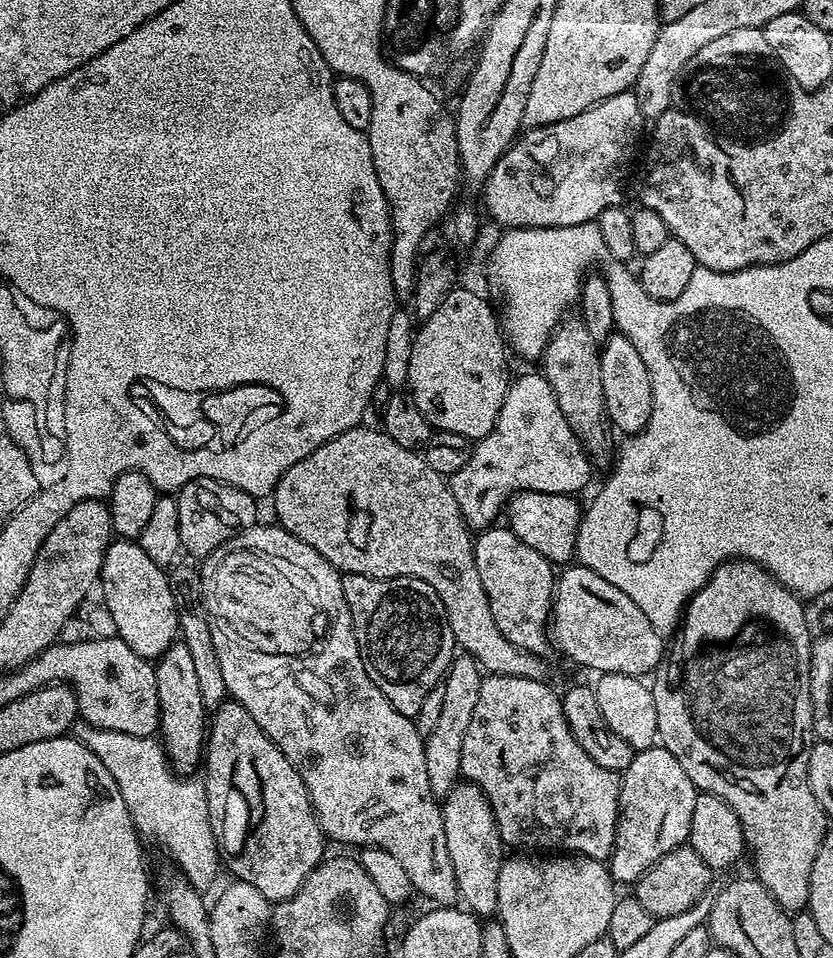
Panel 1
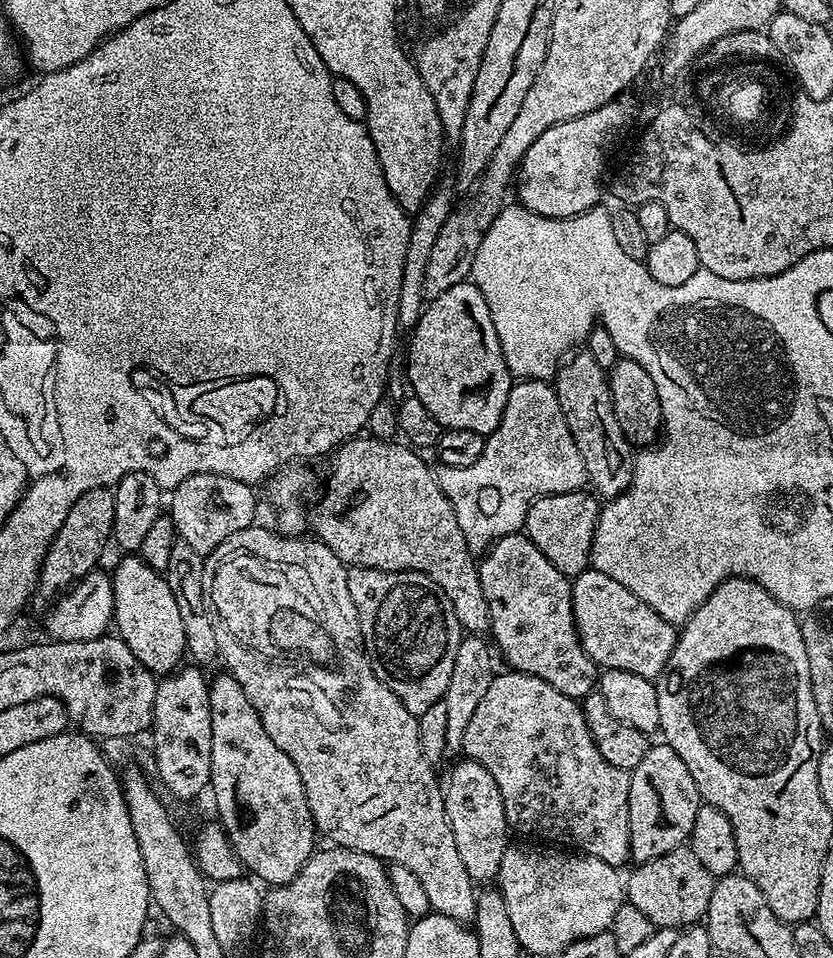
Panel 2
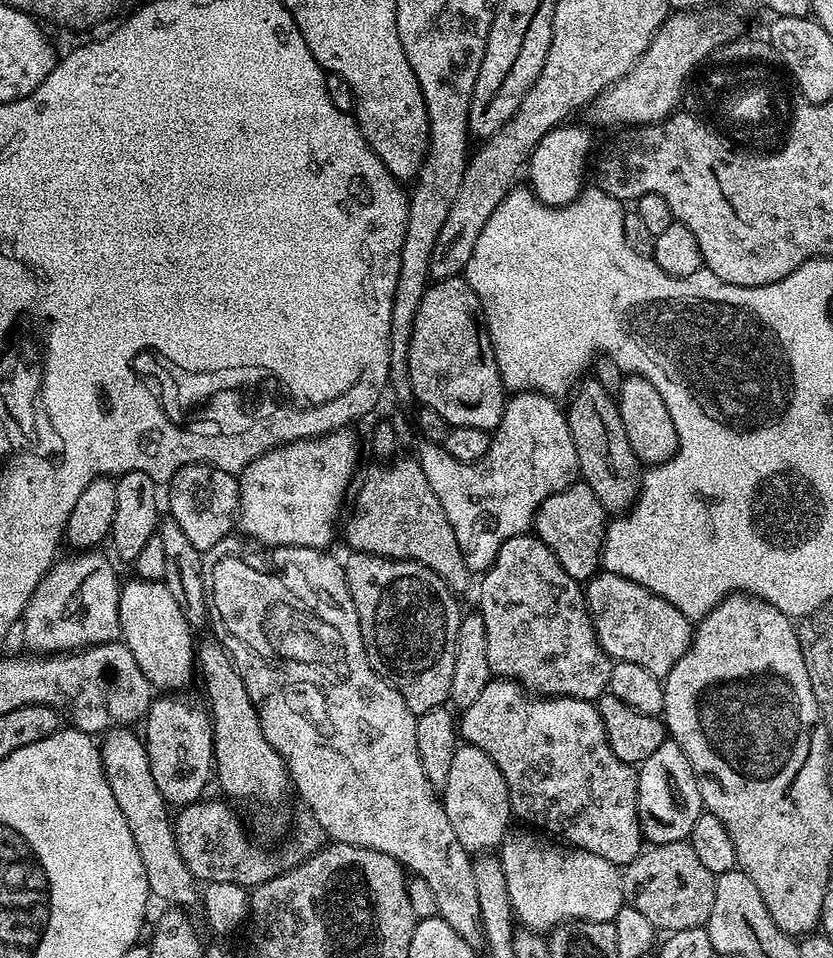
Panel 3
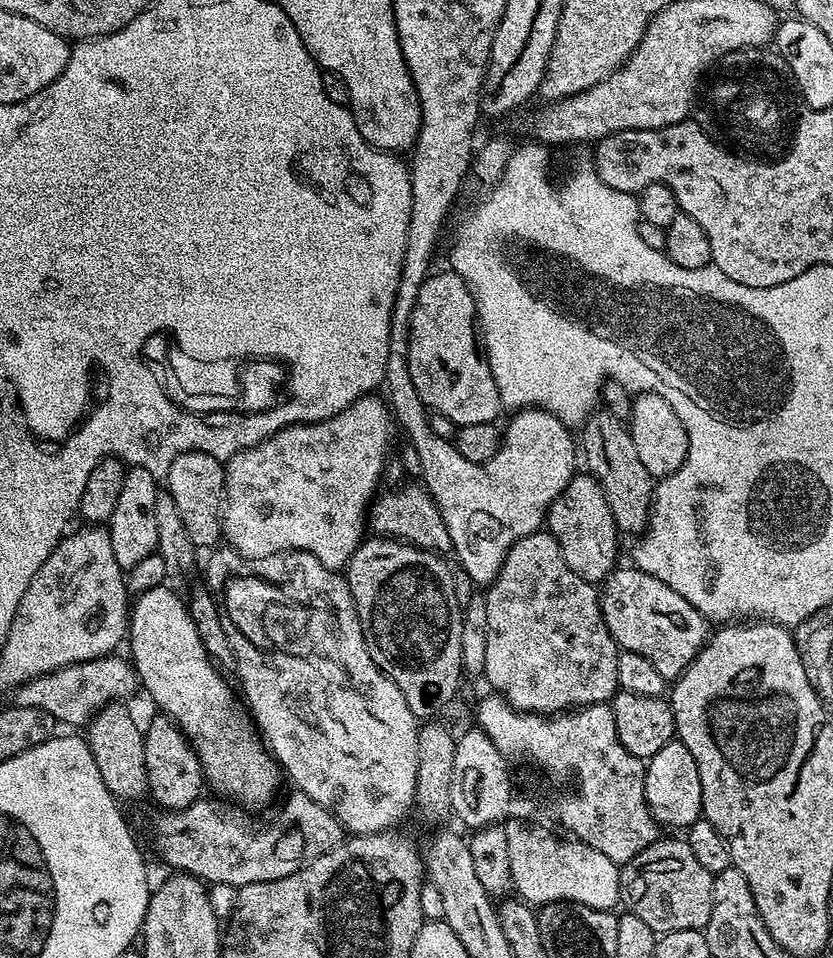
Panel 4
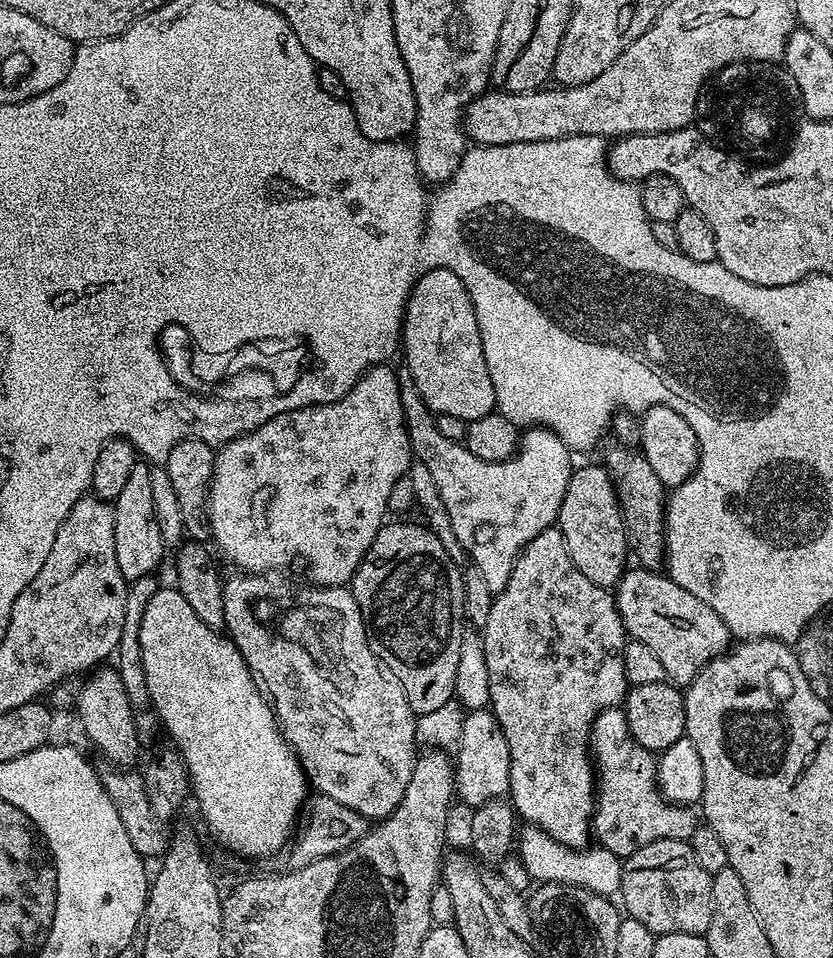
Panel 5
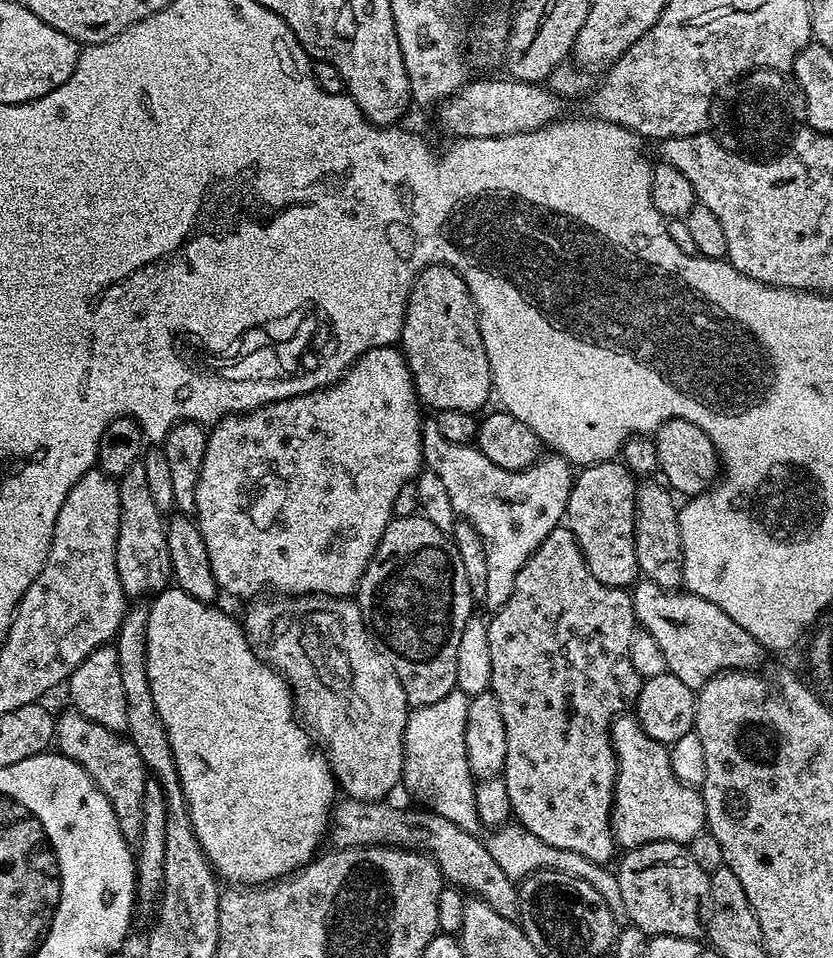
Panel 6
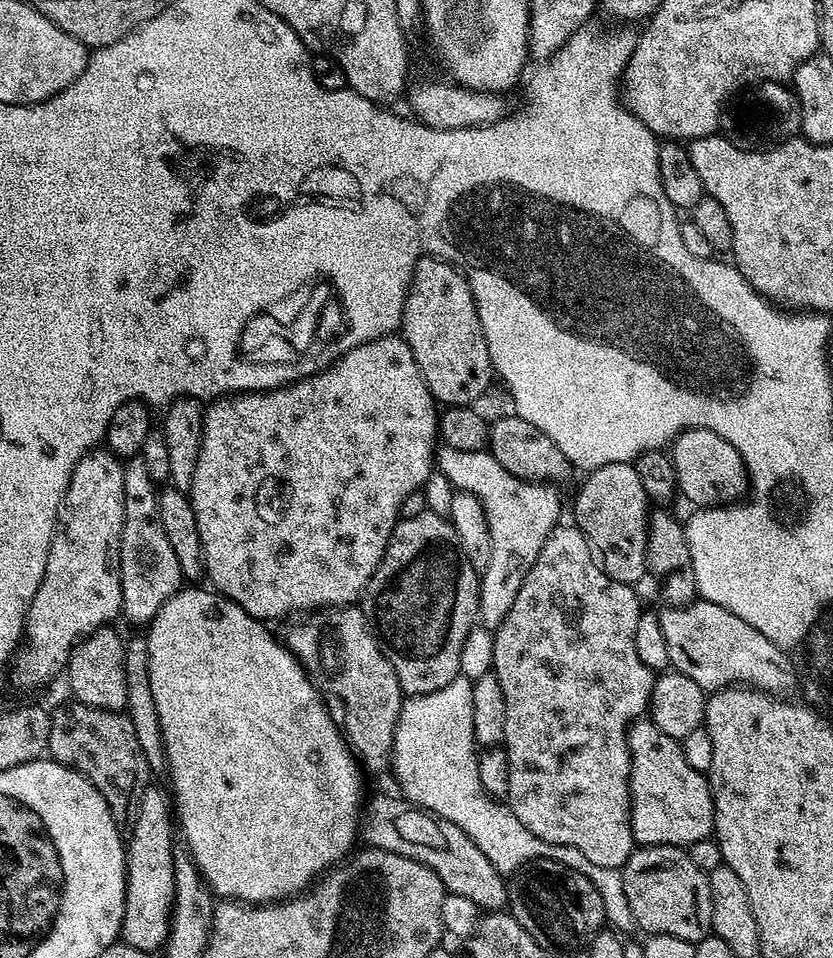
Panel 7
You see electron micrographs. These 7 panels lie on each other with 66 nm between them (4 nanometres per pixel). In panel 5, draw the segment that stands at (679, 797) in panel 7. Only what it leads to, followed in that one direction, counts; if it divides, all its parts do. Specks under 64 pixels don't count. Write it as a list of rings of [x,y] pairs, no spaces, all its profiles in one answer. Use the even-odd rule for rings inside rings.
[[[623,707],[608,708],[602,714],[598,714],[598,718],[592,723],[590,751],[594,757],[595,767],[598,769],[598,799],[596,813],[592,815],[592,831],[595,839],[600,839],[597,840],[599,847],[610,850],[618,857],[627,858],[650,842],[659,840],[686,842],[692,837],[698,826],[698,816],[696,820],[691,807],[669,804],[664,799],[664,794],[656,782],[657,757],[650,750],[640,746],[630,734],[630,726],[626,722]]]

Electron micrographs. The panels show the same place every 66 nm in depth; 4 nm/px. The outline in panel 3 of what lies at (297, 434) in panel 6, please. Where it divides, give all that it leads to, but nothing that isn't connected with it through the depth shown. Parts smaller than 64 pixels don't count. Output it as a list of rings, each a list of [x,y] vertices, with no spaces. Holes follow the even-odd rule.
[[[352,430],[328,432],[324,436],[315,436],[312,440],[295,440],[292,444],[284,444],[281,448],[275,448],[254,458],[254,462],[245,466],[238,476],[240,481],[239,531],[249,541],[260,546],[327,549],[328,543],[335,536],[337,539],[338,525],[342,520],[340,507],[344,504],[344,495],[347,494],[348,487],[350,487],[349,492],[353,487],[354,477],[357,475],[356,463],[359,460],[360,448],[356,445],[356,436]]]

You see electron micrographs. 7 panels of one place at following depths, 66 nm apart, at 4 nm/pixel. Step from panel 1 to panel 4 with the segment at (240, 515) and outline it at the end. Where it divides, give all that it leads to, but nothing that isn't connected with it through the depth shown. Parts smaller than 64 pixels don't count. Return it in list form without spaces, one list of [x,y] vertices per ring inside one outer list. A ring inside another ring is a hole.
[[[205,452],[178,454],[178,458],[170,462],[166,490],[174,498],[174,506],[178,506],[178,515],[182,517],[182,522],[186,525],[186,534],[190,534],[190,542],[194,542],[197,550],[204,550],[204,548],[212,550],[221,543],[224,515],[224,469],[225,465],[221,461],[215,460]]]

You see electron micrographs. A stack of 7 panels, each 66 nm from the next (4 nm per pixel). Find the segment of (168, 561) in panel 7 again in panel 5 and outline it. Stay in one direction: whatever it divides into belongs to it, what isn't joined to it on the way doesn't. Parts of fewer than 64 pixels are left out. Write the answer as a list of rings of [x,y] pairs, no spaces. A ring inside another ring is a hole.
[[[137,462],[134,470],[130,470],[128,480],[114,501],[114,554],[118,558],[118,570],[122,570],[129,582],[153,575],[166,555],[162,533],[158,530],[158,518],[154,518],[154,498],[147,463]]]

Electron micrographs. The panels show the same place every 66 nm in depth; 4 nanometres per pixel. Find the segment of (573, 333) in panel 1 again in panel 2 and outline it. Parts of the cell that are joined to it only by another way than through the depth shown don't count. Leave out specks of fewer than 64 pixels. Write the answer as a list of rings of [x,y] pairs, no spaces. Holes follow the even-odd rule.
[[[576,350],[557,367],[554,387],[558,406],[562,406],[562,414],[566,418],[566,426],[578,446],[578,454],[582,454],[582,462],[588,471],[587,483],[597,497],[620,496],[631,489],[634,484],[634,448],[622,434],[622,426],[618,426],[618,417],[614,414],[614,402],[608,385],[609,373],[594,362],[594,358],[586,350]]]

